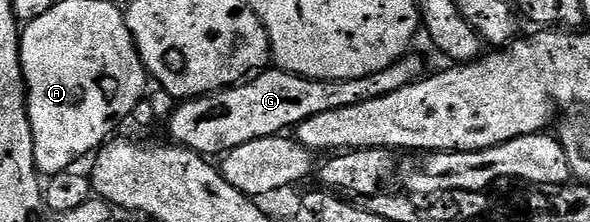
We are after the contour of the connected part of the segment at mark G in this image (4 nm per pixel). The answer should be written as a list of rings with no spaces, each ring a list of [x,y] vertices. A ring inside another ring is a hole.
[[[408,53],[401,59],[389,64],[384,71],[366,75],[360,79],[306,79],[288,71],[263,69],[252,74],[248,83],[239,83],[236,87],[220,86],[218,91],[210,91],[208,95],[197,95],[194,99],[180,102],[169,118],[171,125],[170,138],[180,147],[187,147],[204,157],[222,156],[237,149],[237,145],[245,145],[245,141],[253,141],[270,135],[281,135],[298,128],[309,117],[317,117],[317,113],[330,113],[333,109],[349,109],[349,105],[361,105],[365,101],[373,101],[377,97],[385,97],[389,93],[397,93],[397,89],[405,89],[410,83],[417,83],[424,78],[423,59],[414,53]]]

